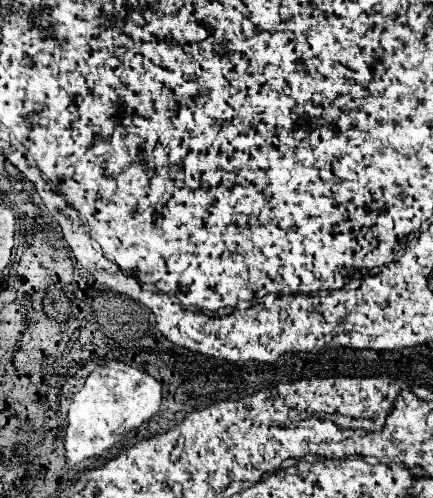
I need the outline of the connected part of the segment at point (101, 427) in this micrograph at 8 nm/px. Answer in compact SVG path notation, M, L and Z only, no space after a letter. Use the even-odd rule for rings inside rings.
M110 360L104 366L98 366L86 380L84 388L76 394L66 428L66 458L68 464L78 464L90 456L98 456L104 450L112 448L120 436L148 422L160 408L162 402L162 384L150 374Z

